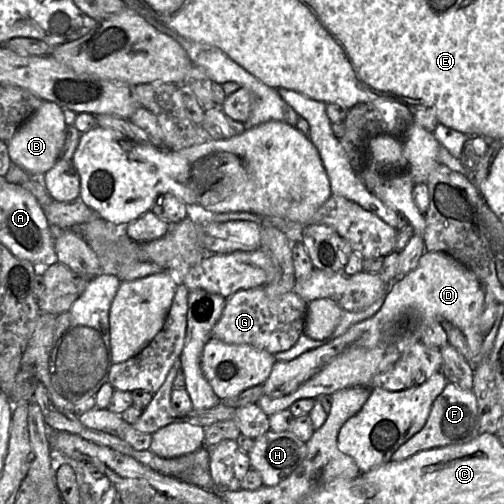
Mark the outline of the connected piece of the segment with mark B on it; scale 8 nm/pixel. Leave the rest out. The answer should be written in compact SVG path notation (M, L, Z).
M43 101L7 142L12 163L24 169L31 176L42 177L56 163L65 142L66 129L63 109L54 102Z

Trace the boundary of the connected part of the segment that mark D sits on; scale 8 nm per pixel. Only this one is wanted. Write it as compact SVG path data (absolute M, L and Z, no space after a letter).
M425 251L418 266L390 286L384 304L375 315L354 324L331 342L304 352L290 361L276 360L268 379L262 384L263 393L256 404L271 416L281 410L289 409L301 398L315 399L322 394L332 395L347 387L367 387L376 374L391 368L408 348L420 342L427 328L436 322L448 321L458 327L465 336L471 353L477 356L484 341L479 328L484 306L485 290L473 271L444 252Z

